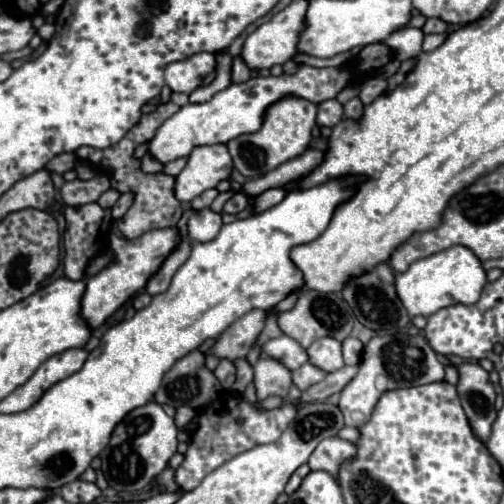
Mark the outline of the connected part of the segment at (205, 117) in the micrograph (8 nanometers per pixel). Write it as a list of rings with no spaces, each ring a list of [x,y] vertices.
[[[379,42],[379,44],[369,44],[361,48],[357,54],[355,64],[351,66],[337,66],[337,68],[313,68],[307,64],[301,64],[295,74],[281,74],[281,76],[255,76],[249,78],[247,82],[241,84],[231,84],[229,88],[217,92],[209,102],[203,104],[185,104],[179,108],[177,114],[167,118],[159,128],[155,138],[149,142],[149,152],[163,164],[189,156],[195,146],[203,144],[227,144],[229,140],[241,136],[241,134],[251,134],[257,132],[263,126],[263,116],[271,104],[285,96],[297,96],[305,98],[313,104],[319,104],[323,100],[335,98],[345,86],[353,84],[361,72],[363,78],[371,76],[371,72],[381,70],[385,64],[389,64],[393,58],[393,50]]]

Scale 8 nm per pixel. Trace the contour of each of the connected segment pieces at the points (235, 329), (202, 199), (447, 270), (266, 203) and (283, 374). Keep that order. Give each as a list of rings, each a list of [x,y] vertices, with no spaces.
[[[263,310],[247,312],[219,336],[211,354],[219,358],[227,358],[227,360],[245,358],[249,350],[253,348],[253,342],[257,340],[257,336],[261,334],[265,326],[265,318],[267,318],[267,312]]]
[[[205,190],[201,196],[197,196],[189,206],[191,206],[191,210],[203,210],[203,208],[207,208],[207,206],[211,206],[211,202],[217,198],[217,190]]]
[[[451,246],[443,252],[437,252],[433,256],[421,258],[409,266],[407,272],[397,274],[395,286],[397,294],[407,308],[409,316],[431,316],[441,308],[447,308],[451,304],[475,304],[481,298],[481,290],[487,282],[485,270],[481,266],[481,260],[467,248],[467,246]]]
[[[271,188],[271,190],[263,192],[263,194],[259,194],[257,198],[251,198],[255,202],[255,212],[263,212],[263,210],[275,206],[277,202],[283,200],[285,194],[287,194],[287,190],[283,190],[283,188]]]
[[[259,358],[259,362],[253,366],[255,368],[255,386],[257,386],[257,398],[265,400],[271,394],[277,396],[287,396],[291,388],[291,370],[283,366],[275,358]]]

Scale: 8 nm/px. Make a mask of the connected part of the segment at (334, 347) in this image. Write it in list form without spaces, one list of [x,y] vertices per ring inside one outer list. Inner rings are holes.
[[[319,338],[309,348],[309,362],[325,372],[333,372],[345,366],[341,356],[341,342],[335,338]]]

